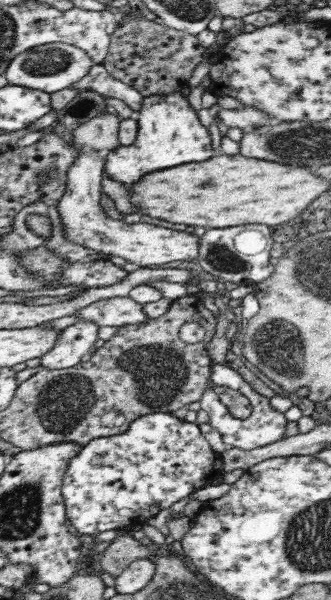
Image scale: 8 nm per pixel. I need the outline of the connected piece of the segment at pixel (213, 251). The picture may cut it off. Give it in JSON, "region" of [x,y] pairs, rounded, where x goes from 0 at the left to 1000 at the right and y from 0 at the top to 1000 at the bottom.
{"region":[[[746,373],[674,382],[622,382],[598,402],[598,435],[616,453],[698,472],[776,472],[807,465],[831,445],[813,442],[825,387],[810,375]]]}

